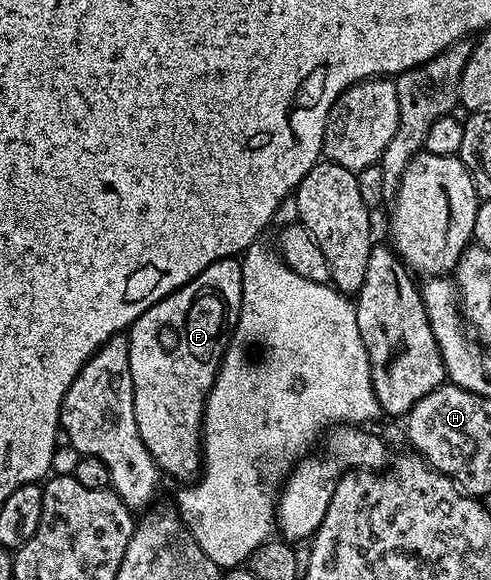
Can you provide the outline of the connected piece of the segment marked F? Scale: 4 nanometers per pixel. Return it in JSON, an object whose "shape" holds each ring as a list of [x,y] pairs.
{"shape":[[[236,258],[215,260],[177,292],[150,306],[127,333],[138,434],[142,434],[142,442],[146,442],[146,450],[150,450],[161,473],[184,480],[180,482],[191,481],[202,468],[204,404],[238,326],[242,306],[240,266]]]}

